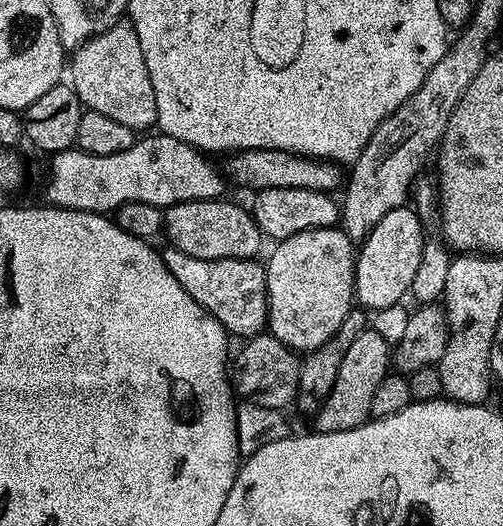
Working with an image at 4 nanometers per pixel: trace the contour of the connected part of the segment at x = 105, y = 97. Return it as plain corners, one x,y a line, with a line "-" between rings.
119,20
112,29
92,36
73,51
71,58
74,59
68,62
68,82
85,109
101,112
136,132
149,131
157,123
152,76
148,76
144,52
140,52
140,40
129,21

